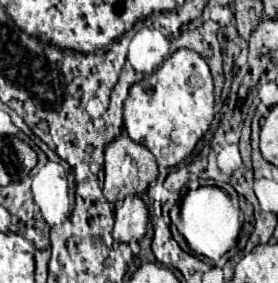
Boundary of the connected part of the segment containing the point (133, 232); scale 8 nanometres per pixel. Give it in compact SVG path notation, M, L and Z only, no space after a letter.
M125 197L115 209L115 229L113 237L117 241L129 243L131 239L141 239L149 221L147 205L141 197Z

